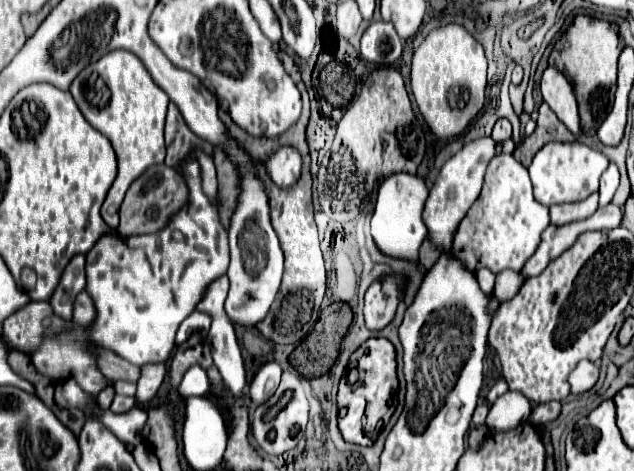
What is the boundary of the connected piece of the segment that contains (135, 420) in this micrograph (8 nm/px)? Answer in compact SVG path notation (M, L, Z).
M132 408L126 414L114 414L110 410L102 410L100 422L104 422L126 446L138 446L142 442L142 428L146 424L146 410L144 408Z

